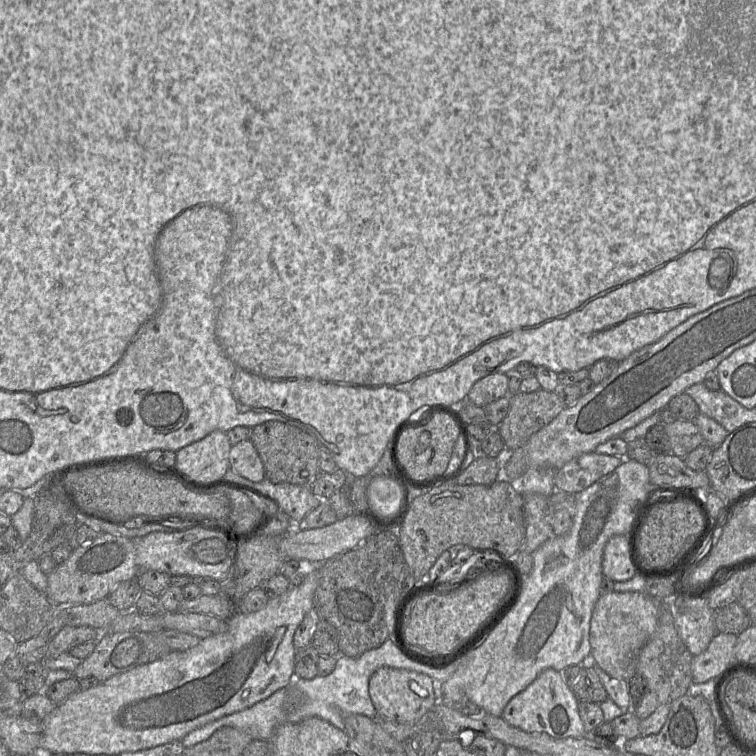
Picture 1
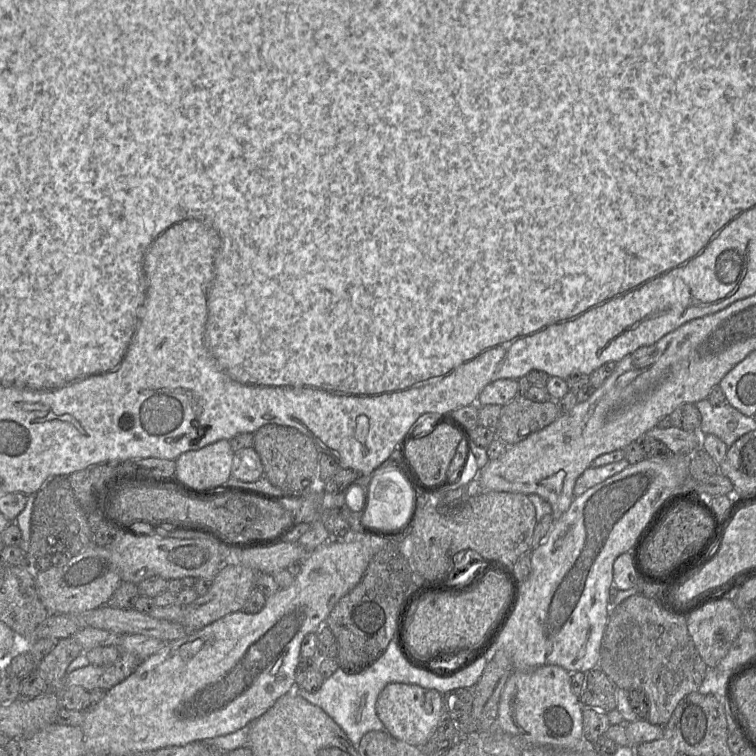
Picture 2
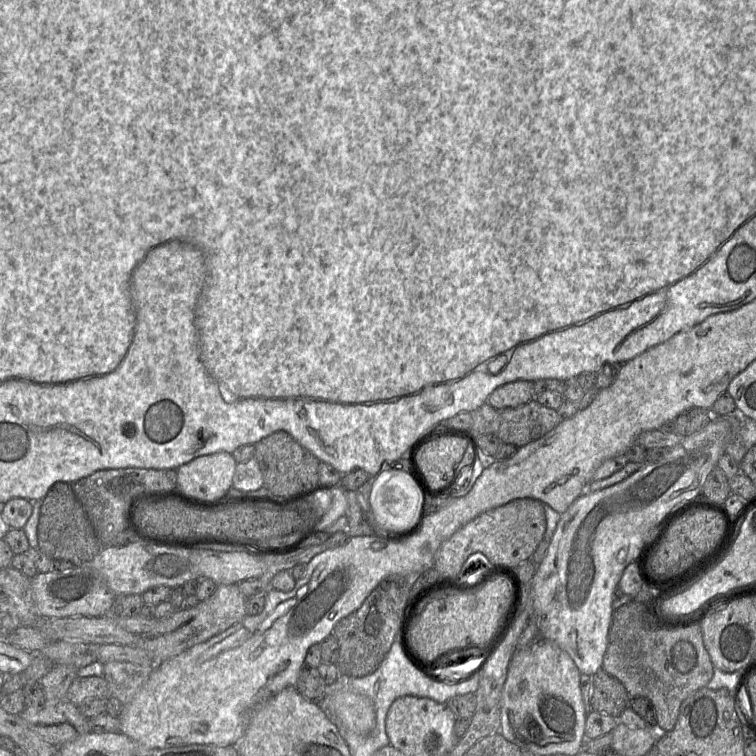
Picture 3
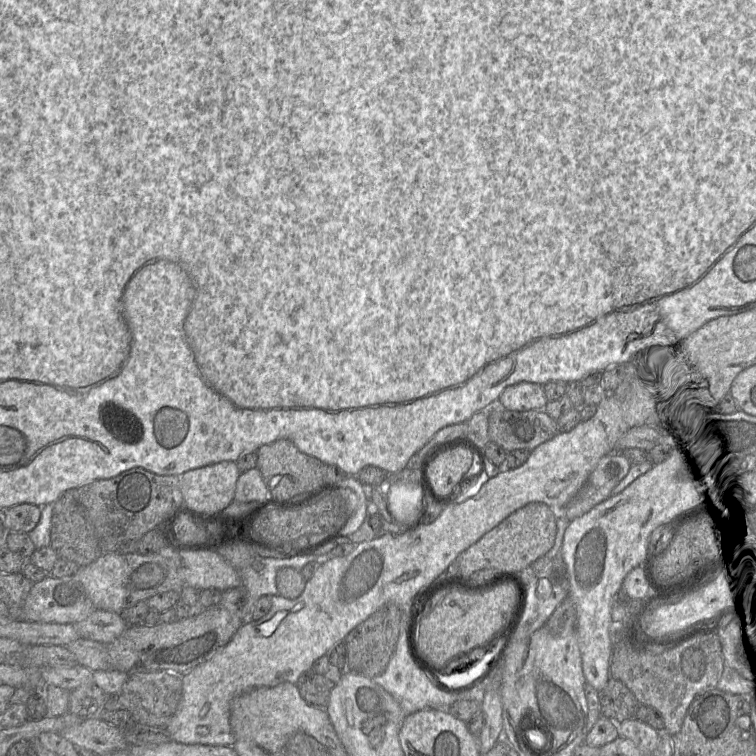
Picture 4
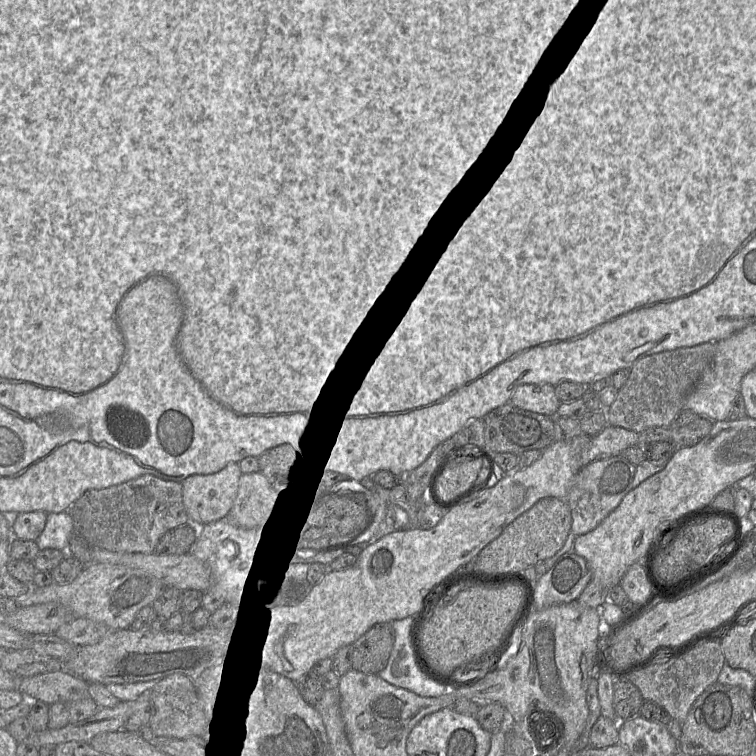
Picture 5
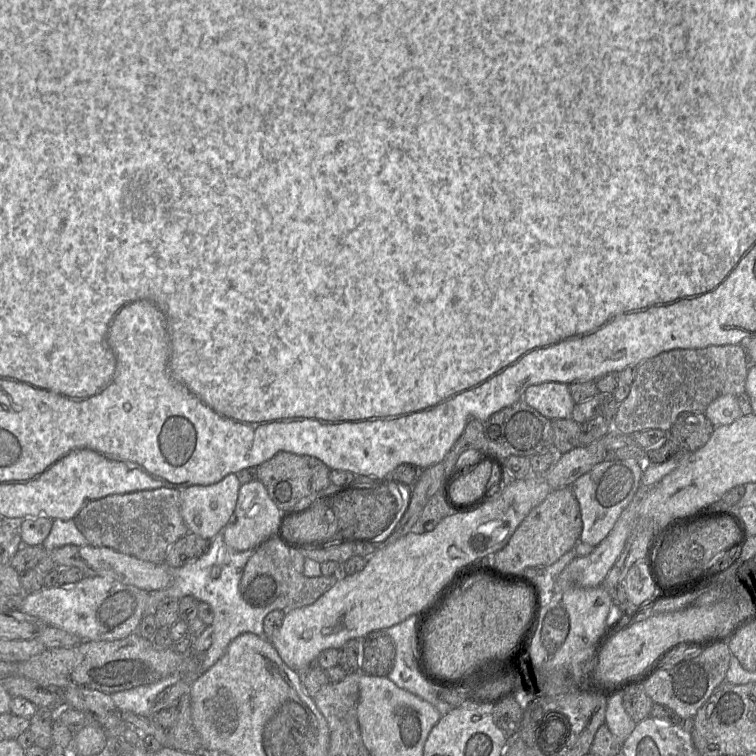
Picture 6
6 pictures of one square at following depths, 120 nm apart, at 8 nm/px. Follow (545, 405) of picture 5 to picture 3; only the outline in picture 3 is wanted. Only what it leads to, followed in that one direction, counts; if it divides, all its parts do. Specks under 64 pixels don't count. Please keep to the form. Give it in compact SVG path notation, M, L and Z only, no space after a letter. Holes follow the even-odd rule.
M515 380L497 387L488 397L487 402L501 411L505 408L518 407L535 399L535 387L532 381Z

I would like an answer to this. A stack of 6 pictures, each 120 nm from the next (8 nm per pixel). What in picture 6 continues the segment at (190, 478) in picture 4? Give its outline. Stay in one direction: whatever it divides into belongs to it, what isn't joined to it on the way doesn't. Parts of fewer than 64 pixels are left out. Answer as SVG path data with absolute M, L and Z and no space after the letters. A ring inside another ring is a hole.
M235 473L211 485L192 485L180 491L181 516L189 532L204 539L213 539L230 521L237 503L241 484Z

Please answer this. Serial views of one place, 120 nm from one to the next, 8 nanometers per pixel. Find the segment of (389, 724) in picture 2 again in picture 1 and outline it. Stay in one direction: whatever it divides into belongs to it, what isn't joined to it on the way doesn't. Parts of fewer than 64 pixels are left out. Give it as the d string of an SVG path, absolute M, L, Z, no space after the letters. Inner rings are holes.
M377 669L369 678L368 691L378 717L399 724L414 724L438 702L431 677L406 669Z

